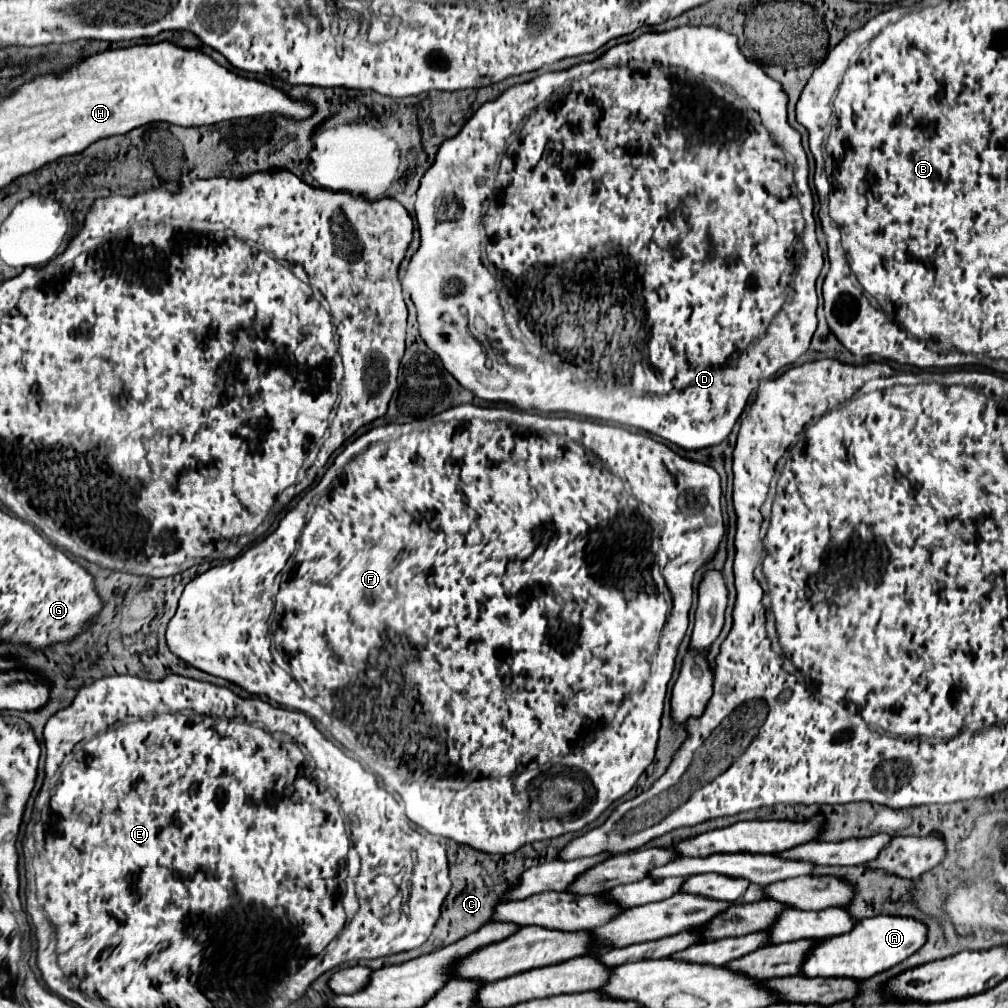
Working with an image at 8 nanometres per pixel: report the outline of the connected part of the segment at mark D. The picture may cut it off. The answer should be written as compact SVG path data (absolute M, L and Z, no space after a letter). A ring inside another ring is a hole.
M678 26L678 28L674 28L674 30L668 30L668 32L646 32L646 34L642 34L642 36L638 36L638 38L636 38L636 40L632 40L632 42L626 42L626 44L618 44L618 46L614 46L614 48L610 48L610 50L608 50L608 52L606 52L606 54L604 54L604 56L600 56L600 58L598 58L598 60L594 60L594 62L582 62L582 64L576 64L576 66L572 66L572 68L568 68L568 70L560 70L560 72L548 72L548 74L542 74L542 76L538 76L538 78L534 78L534 80L530 80L530 82L524 82L524 84L516 84L516 86L512 86L512 88L508 88L508 90L504 90L504 92L502 92L502 94L500 94L500 96L498 96L498 98L496 98L496 100L492 100L492 102L486 102L486 104L482 104L482 106L480 106L480 108L478 108L478 110L476 110L476 112L474 112L474 114L472 114L472 118L470 118L470 120L466 120L466 124L464 124L464 126L462 126L462 130L460 130L460 132L458 132L458 134L456 134L456 136L452 136L452 138L448 138L448 140L444 140L444 142L442 142L442 144L440 144L440 148L438 148L438 154L436 154L436 158L434 158L434 162L432 162L432 166L430 166L430 168L428 168L428 170L426 170L426 172L424 172L424 176L422 176L422 180L420 180L420 188L418 188L418 192L416 192L416 204L414 204L414 208L416 208L416 222L418 222L418 232L420 232L420 246L418 246L418 250L416 250L416 252L414 252L414 254L412 254L412 258L410 258L410 262L408 262L408 268L406 268L406 270L404 270L404 276L402 276L402 286L404 286L404 288L406 288L406 290L408 290L408 292L410 292L410 298L412 298L412 302L414 302L414 306L416 306L416 312L418 312L418 332L420 332L420 336L422 336L422 340L424 340L424 342L426 342L426 344L428 344L428 348L430 348L430 350L432 350L432 352L436 352L436 354L438 354L438 356L440 356L440 360L442 360L442 364L444 364L444 368L446 368L446 370L448 370L448 372L450 372L450 374L452 374L452 376L454 376L454 378L456 378L456 380L458 380L458 382L460 382L460 386L462 386L462 388L466 388L466 390L470 390L470 392L472 392L472 394L476 394L476 396L478 396L478 398L484 398L484 400L490 400L490 402L506 402L506 404L512 404L512 406L516 406L516 408L520 408L520 410L534 410L534 411L537 411L537 412L539 412L539 413L541 413L541 414L551 414L551 413L554 413L554 412L566 412L566 413L568 413L568 414L569 414L569 415L573 415L573 414L576 414L576 416L582 416L582 418L594 418L594 420L604 420L604 422L616 422L616 424L622 424L622 426L632 426L632 428L640 428L640 430L646 430L646 432L650 432L650 434L654 434L654 436L660 436L660 438L664 438L664 440L668 440L668 442L672 442L672 444L676 444L676 446L680 446L680 448L684 448L684 450L700 450L700 448L708 448L708 446L716 446L716 444L720 444L720 442L722 442L722 440L726 440L726 436L728 436L728 434L730 434L730 430L732 430L732 426L734 426L734 424L736 424L736 420L738 420L738 416L740 416L740 414L742 414L742 410L744 410L744 406L746 406L746 400L748 400L748 396L750 396L750 394L752 394L752 392L754 392L754 390L756 390L756 388L758 388L758 384L760 384L760 380L764 380L764 378L772 378L772 376L774 376L774 374L776 374L776 372L778 372L778 370L780 370L780 368L784 368L784 366L790 366L790 364L794 364L794 362L796 362L796 360L798 360L798 358L800 358L800 356L802 356L802 354L804 354L804 352L806 352L806 350L808 350L808 346L810 346L810 338L812 338L812 334L814 334L814 330L816 330L816 329L817 329L817 326L818 326L818 318L817 318L817 308L818 308L818 295L817 295L817 292L816 292L816 281L817 281L817 279L818 279L818 274L820 274L820 268L822 268L822 264L824 264L824 256L822 256L822 254L824 254L824 252L822 252L822 248L820 248L820 244L818 244L818 238L816 238L816 220L814 220L814 216L812 216L812 210L814 210L814 196L812 196L812 190L810 190L810 186L808 186L808 159L807 159L807 155L806 155L806 152L804 152L804 148L803 148L803 146L802 146L802 138L801 138L801 135L800 135L800 132L798 132L798 130L795 130L795 129L794 129L794 128L792 128L792 126L790 126L790 124L789 124L789 123L788 123L788 118L787 118L787 106L788 106L788 94L786 94L786 90L784 90L784 88L782 88L782 84L780 84L780 82L778 82L778 80L774 80L774 78L770 78L770 76L768 76L768 74L766 74L766 72L764 72L764 70L762 70L762 66L760 66L760 64L756 64L756 62L752 62L752 60L748 60L748 58L746 58L746 56L744 56L744 54L742 54L742 50L740 50L740 46L738 46L738 38L736 38L736 36L734 36L734 34L732 34L732 32L726 32L726 30L720 30L720 28L718 28L718 26ZM506 140L508 140L508 158L500 158L500 162L498 162L498 156L500 156L500 152L502 152L502 150L504 150L504 148L506 148ZM796 186L798 186L798 192L800 192L800 206L802 206L802 214L804 214L804 218L802 218L802 216L800 216L800 206L798 206L798 202L796 202L796 200L794 200L794 198L796 198ZM784 202L790 202L790 206L788 206L788 208L780 208L780 206L782 206L782 204L784 204ZM500 284L504 284L504 290L506 290L506 298L504 298L504 296L502 296L502 300L506 300L506 308L510 308L510 312L512 312L512 316L514 316L514 318L516 318L516 322L518 322L518 330L520 330L520 332L522 332L522 336L518 336L518 338L512 338L512 334L510 334L510 330L508 330L508 326L506 326L506 316L504 316L504 308L502 308L502 302L500 302ZM468 316L480 316L480 318L482 318L482 320L484 320L484 322L486 322L486 338L488 338L488 340L490 340L490 342L492 342L492 346L490 346L490 350L488 350L488 352L490 352L490 354L488 354L488 352L486 352L486 350L484 350L484 348L482 348L482 344L480 344L480 342L478 342L478 340L476 340L476 338L474 338L474 336L472 336L472 332L470 332L470 328L468 328Z

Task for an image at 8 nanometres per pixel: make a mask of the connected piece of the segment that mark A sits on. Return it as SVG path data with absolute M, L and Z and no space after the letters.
M872 916L860 920L852 932L842 936L832 936L826 940L818 940L820 944L806 956L802 966L804 976L824 976L824 978L856 978L866 980L874 974L880 974L914 952L918 952L928 940L928 926L910 916Z

